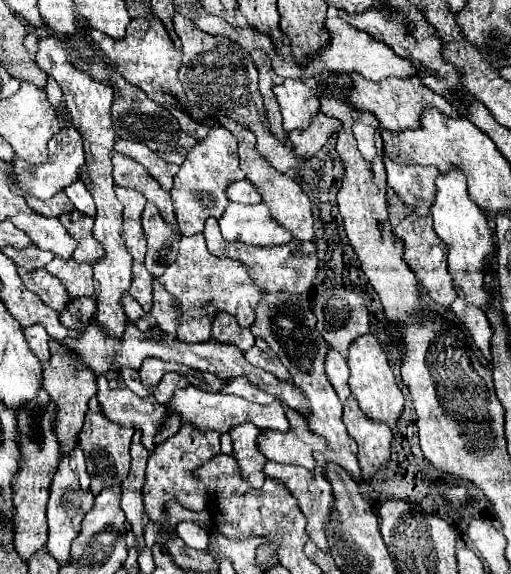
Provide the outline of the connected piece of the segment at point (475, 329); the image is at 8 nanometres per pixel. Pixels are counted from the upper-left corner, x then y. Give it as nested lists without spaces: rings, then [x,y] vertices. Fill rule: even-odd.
[[[457,287],[457,299],[453,301],[451,309],[469,327],[469,331],[473,335],[473,341],[481,349],[485,359],[491,361],[491,349],[489,347],[491,347],[493,331],[491,331],[491,325],[489,325],[485,313],[479,307],[475,307],[475,305],[467,305],[465,303],[465,295],[463,295],[463,291],[459,287]]]

